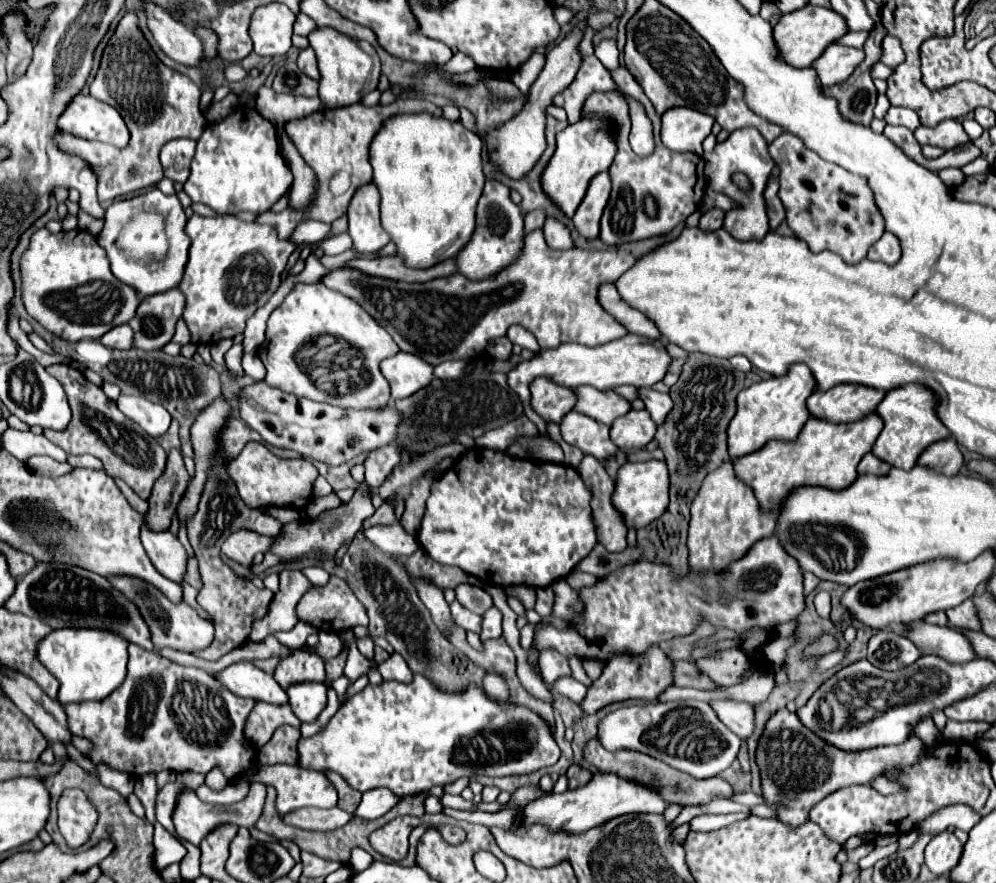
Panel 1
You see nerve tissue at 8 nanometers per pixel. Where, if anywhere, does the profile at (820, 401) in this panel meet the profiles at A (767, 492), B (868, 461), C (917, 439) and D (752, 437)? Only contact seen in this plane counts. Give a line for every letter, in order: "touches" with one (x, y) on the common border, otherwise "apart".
A: touches (842, 422)
B: apart
C: touches (880, 401)
D: touches (806, 403)

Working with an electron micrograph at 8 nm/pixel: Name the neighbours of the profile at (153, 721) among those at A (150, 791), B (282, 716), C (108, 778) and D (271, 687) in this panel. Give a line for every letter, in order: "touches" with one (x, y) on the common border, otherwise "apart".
A: touches (144, 775)
B: touches (245, 726)
C: touches (117, 769)
D: touches (232, 691)

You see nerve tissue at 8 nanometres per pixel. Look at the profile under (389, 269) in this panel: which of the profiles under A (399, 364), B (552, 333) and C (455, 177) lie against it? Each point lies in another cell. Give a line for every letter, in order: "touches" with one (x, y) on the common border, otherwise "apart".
A: apart
B: touches (394, 279)
C: touches (420, 268)

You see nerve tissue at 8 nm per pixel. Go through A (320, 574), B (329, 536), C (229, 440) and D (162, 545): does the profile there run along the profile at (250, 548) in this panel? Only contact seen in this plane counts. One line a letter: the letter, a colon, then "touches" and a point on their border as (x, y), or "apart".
A: apart
B: touches (273, 542)
C: touches (225, 539)
D: apart

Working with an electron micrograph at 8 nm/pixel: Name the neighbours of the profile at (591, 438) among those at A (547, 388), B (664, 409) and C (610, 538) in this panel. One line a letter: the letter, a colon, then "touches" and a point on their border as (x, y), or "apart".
A: touches (565, 415)
B: apart
C: touches (594, 456)

